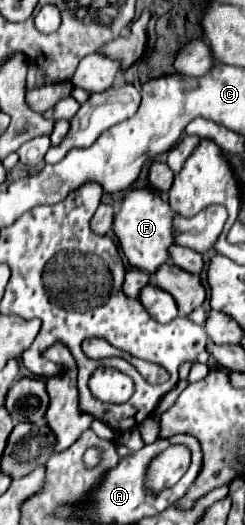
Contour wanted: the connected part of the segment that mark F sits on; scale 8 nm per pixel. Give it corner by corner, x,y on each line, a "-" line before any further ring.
134,188
124,194
120,210
114,214
112,230
130,266
152,274
162,262
168,260
168,246
174,244
170,234
172,214
174,212
170,210
170,206
160,198
154,188

